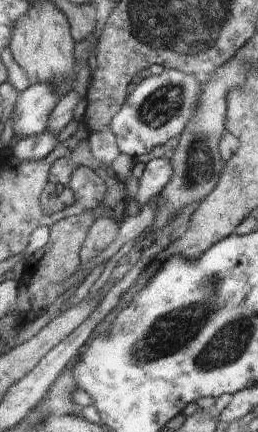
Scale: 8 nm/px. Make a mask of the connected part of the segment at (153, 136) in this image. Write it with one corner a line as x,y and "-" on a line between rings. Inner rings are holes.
166,68
157,76
141,79
134,86
133,96
129,97
128,104
112,122
121,150
129,156
143,156
151,152
153,146
161,146
171,138
177,140
177,136
191,124
202,92
202,77
177,69

